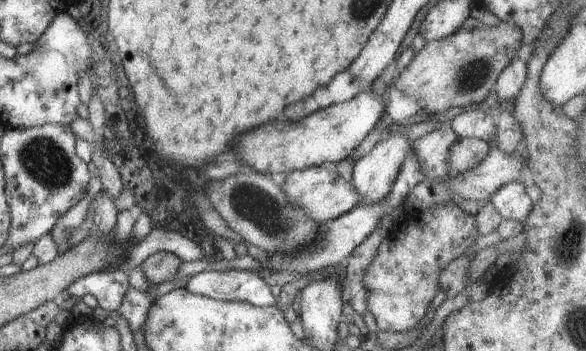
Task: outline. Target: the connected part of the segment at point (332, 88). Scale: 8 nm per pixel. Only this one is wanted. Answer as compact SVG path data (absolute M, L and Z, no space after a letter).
M340 72L328 85L320 87L318 93L312 93L318 109L324 109L352 99L358 92L369 91L370 86L360 86L347 72Z

